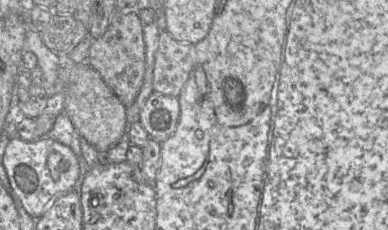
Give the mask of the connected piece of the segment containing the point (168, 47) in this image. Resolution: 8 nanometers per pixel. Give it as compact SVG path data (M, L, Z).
M167 31L159 36L153 70L153 91L179 97L195 60L195 44L175 40Z

